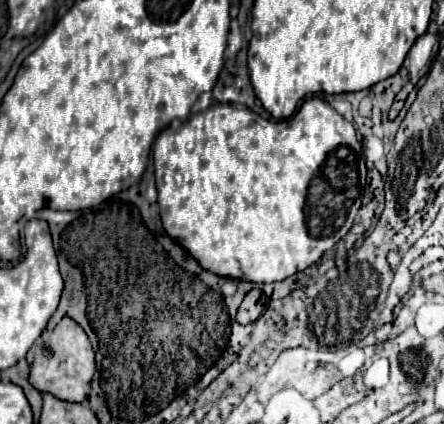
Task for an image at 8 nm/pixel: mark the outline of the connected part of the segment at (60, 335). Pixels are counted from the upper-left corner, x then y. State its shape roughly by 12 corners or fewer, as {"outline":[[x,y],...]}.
{"outline":[[69,317],[35,351],[29,381],[83,403],[95,351]]}

